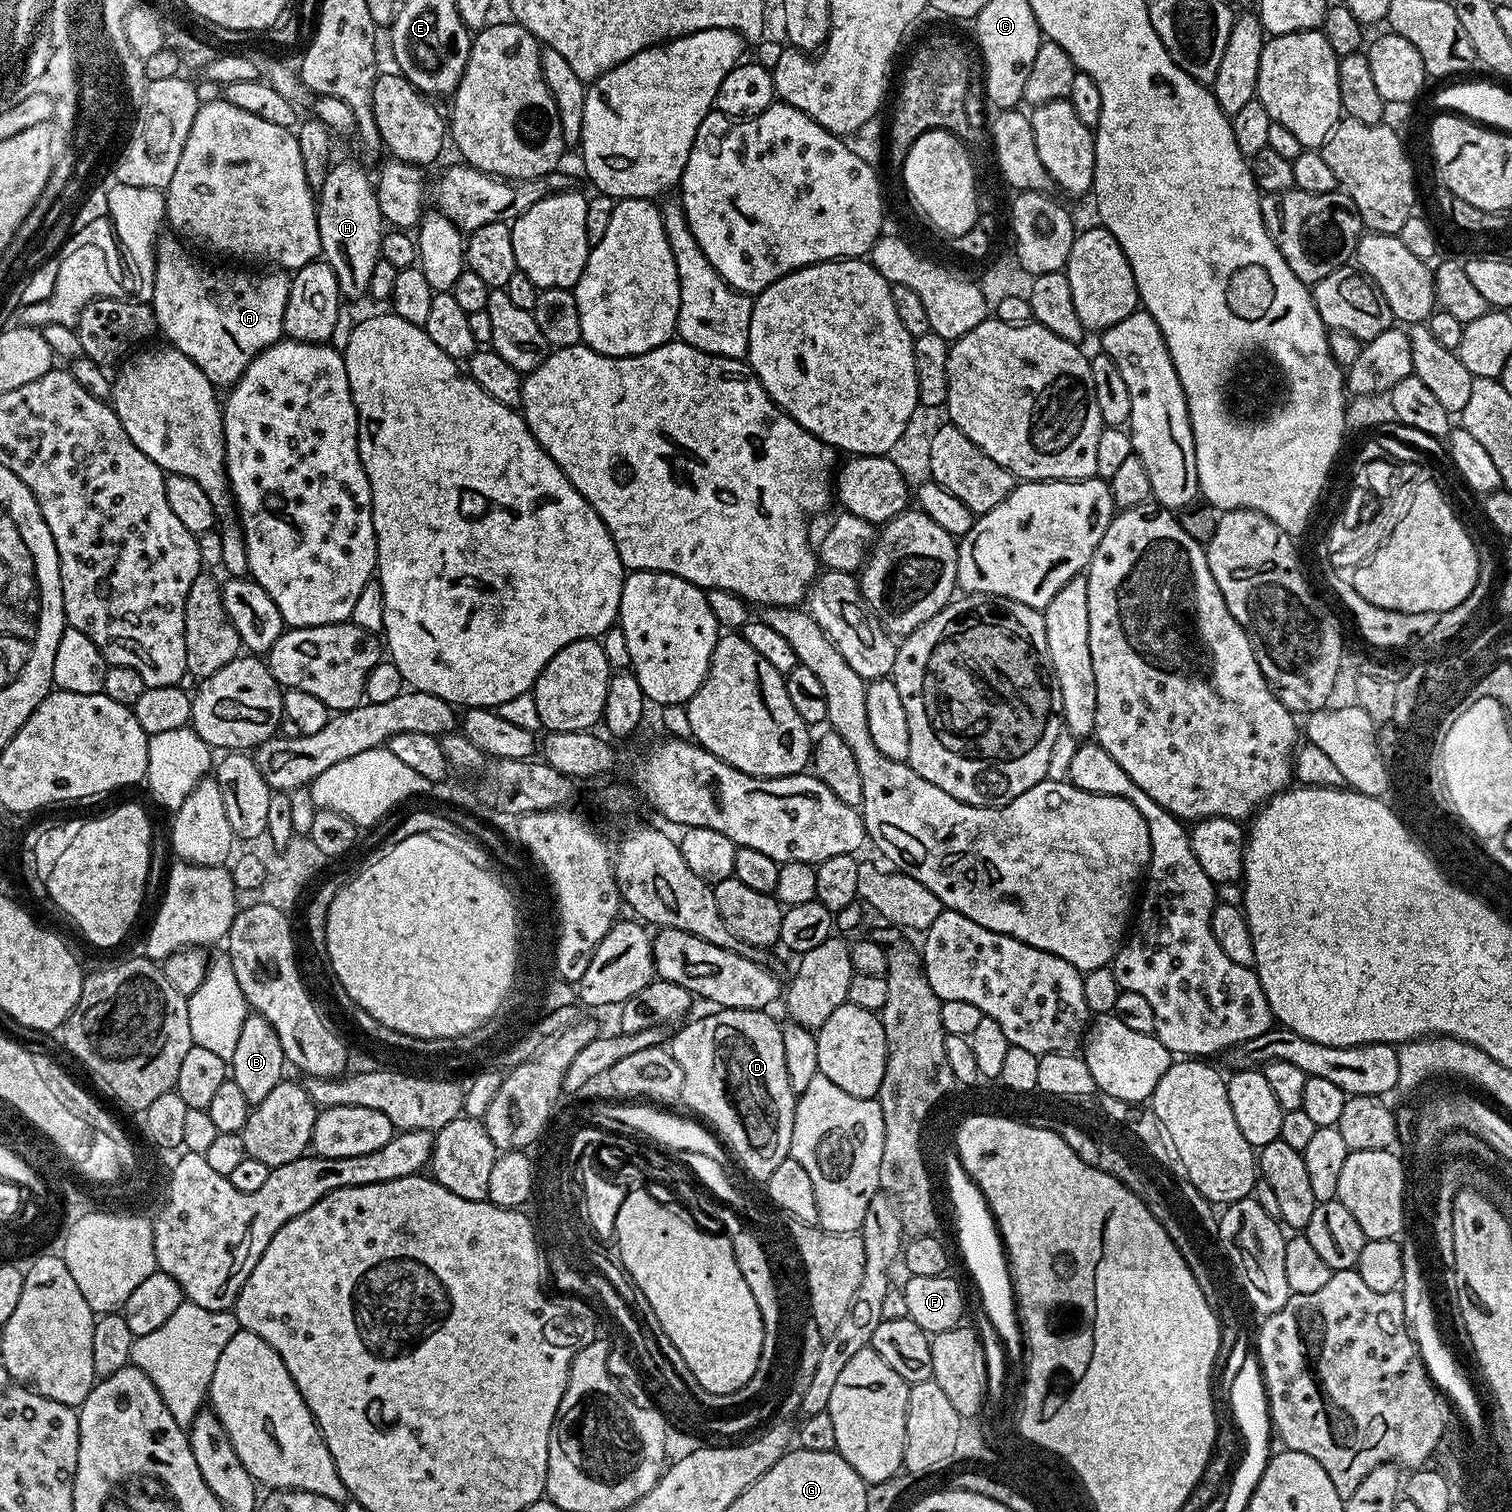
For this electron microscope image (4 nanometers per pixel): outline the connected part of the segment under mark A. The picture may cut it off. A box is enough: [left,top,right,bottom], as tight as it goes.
[152,234,290,386]

